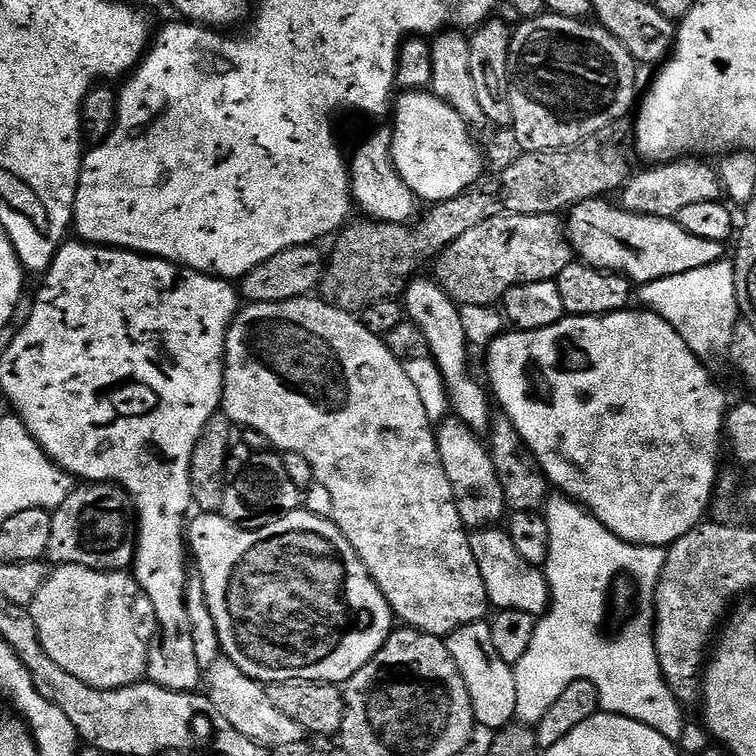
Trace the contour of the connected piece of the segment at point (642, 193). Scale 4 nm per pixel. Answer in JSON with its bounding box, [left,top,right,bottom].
[619,158,722,220]

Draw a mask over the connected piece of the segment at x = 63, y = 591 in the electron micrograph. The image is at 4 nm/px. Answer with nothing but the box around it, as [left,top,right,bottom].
[30,565,149,690]

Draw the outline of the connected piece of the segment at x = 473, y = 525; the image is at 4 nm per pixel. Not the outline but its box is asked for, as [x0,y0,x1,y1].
[435,418,506,530]

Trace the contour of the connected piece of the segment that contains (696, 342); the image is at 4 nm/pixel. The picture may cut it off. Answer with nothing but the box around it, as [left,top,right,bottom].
[638,258,741,360]

